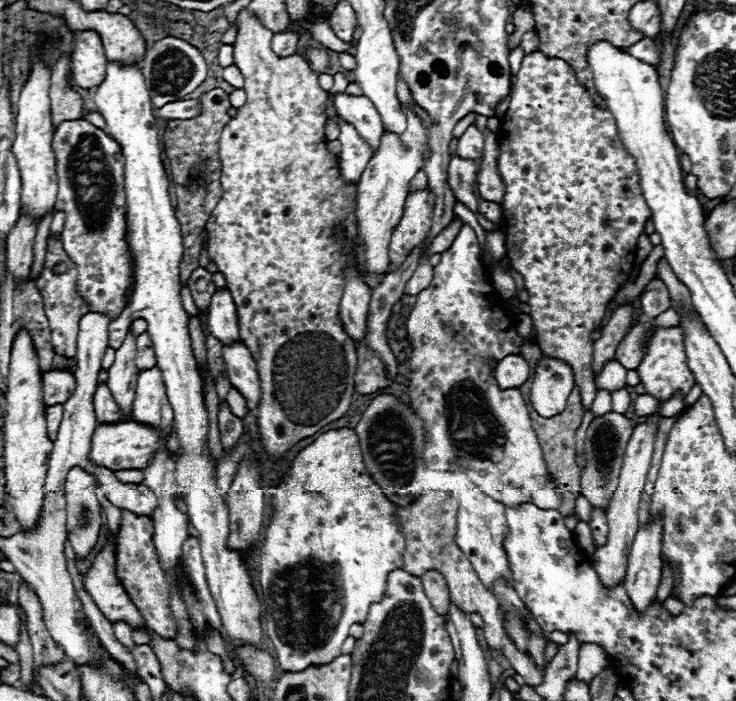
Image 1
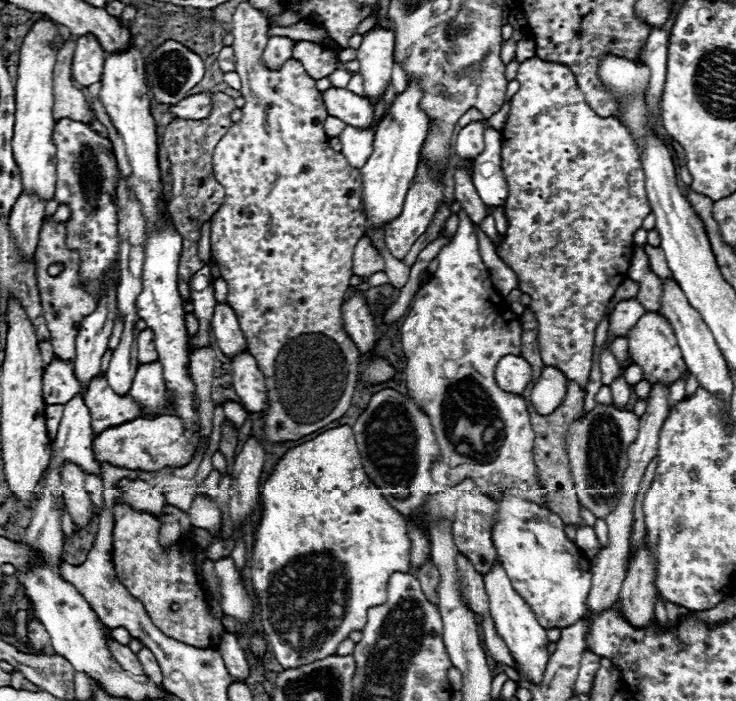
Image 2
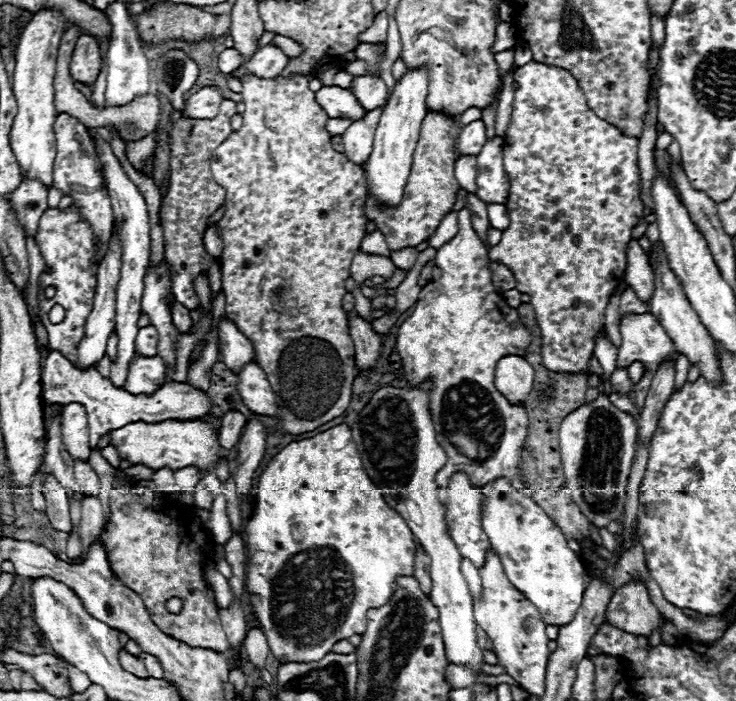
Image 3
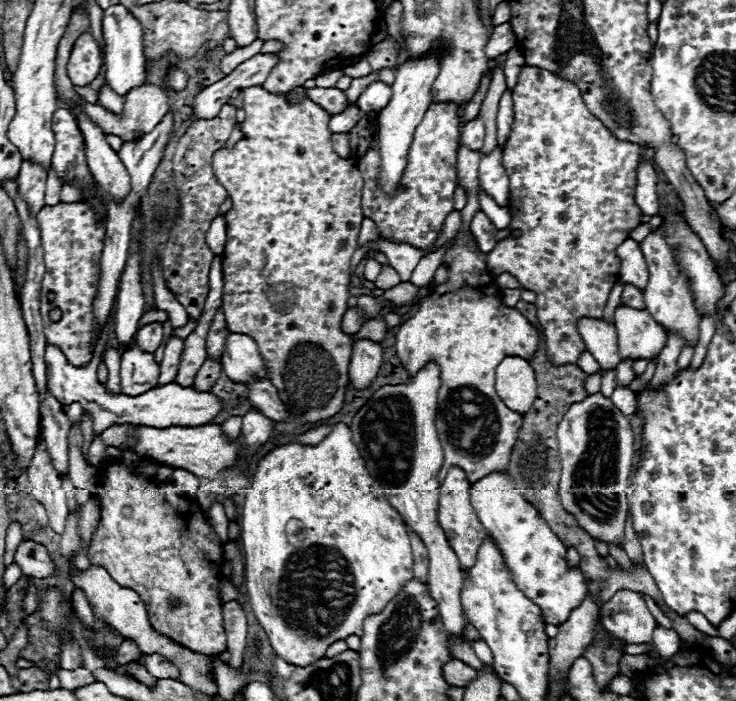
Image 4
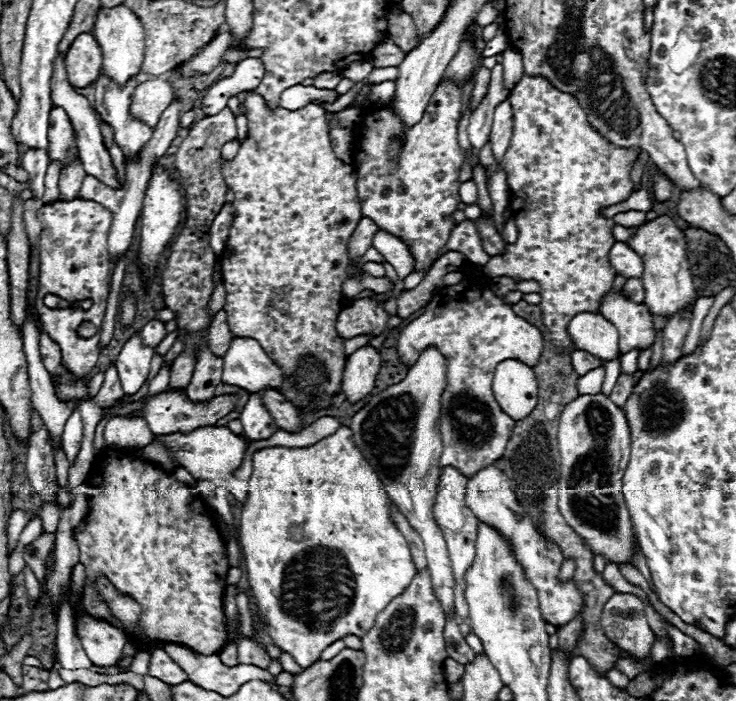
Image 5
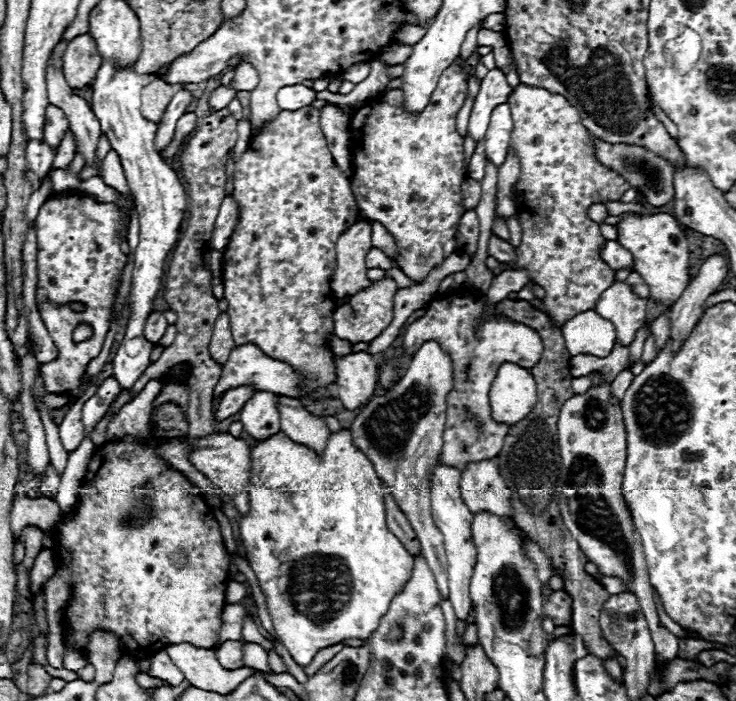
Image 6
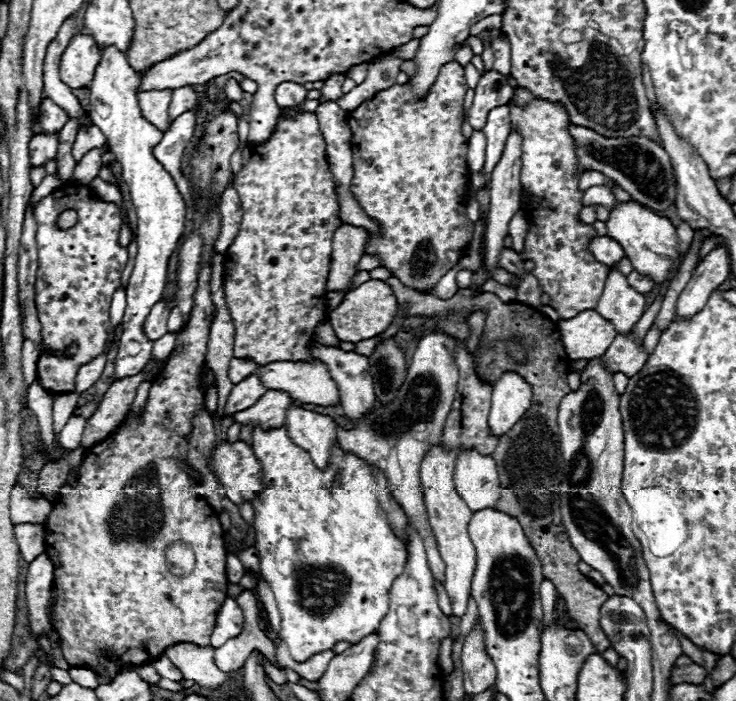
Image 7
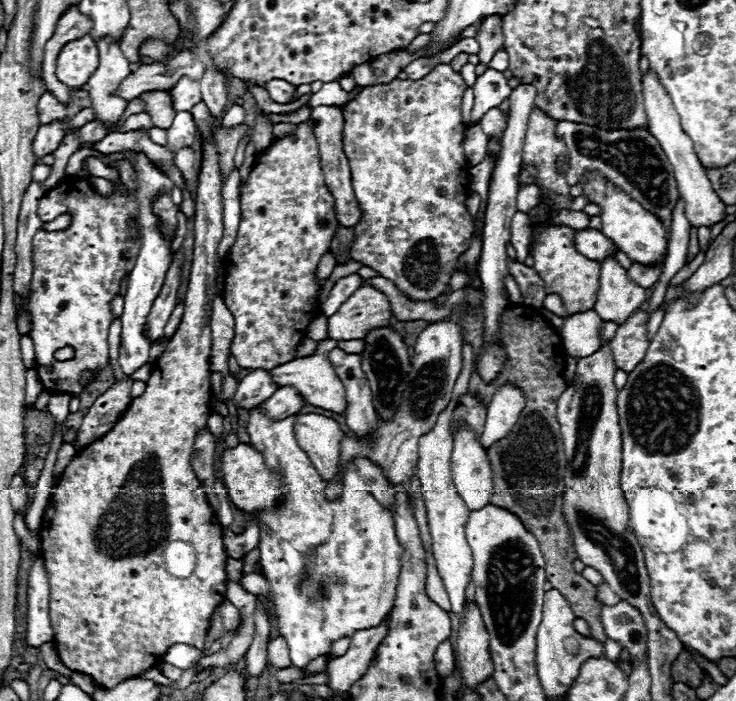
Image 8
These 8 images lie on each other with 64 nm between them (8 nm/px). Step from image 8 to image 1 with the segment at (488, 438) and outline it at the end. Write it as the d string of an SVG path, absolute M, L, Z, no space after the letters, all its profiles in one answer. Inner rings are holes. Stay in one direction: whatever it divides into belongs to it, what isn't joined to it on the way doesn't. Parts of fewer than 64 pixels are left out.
M508 354L496 366L496 380L502 388L520 388L530 376L528 362L518 354Z

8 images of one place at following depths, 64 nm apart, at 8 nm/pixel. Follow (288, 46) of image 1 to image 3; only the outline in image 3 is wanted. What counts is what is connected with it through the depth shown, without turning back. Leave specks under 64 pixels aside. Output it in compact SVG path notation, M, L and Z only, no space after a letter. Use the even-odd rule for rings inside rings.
M266 44L262 50L254 54L254 58L246 64L246 68L260 78L272 78L280 74L286 64L288 64L288 56L282 52L282 48L274 44Z

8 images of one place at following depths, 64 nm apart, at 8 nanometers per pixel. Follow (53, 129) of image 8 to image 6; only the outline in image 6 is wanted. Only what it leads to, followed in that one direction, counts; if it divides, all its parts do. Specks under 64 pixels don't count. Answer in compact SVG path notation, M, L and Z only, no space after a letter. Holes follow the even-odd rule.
M28 142L26 158L28 158L28 170L34 172L38 182L42 184L42 180L46 178L50 166L52 166L52 160L54 160L50 146L46 142Z

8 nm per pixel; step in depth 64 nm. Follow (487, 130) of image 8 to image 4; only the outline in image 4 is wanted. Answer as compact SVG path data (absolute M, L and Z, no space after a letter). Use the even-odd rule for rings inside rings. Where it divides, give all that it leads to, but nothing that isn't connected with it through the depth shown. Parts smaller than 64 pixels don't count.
M506 88L502 98L500 98L500 106L498 106L498 116L496 116L496 124L498 124L498 144L504 148L510 130L512 130L512 120L514 120L514 112L512 112L512 90Z

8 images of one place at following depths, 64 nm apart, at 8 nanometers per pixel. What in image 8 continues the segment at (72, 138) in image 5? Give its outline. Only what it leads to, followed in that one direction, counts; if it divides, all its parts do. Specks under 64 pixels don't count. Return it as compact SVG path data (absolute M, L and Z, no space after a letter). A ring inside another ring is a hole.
M44 92L38 100L38 116L42 124L54 122L54 120L66 120L66 106L60 104L50 92Z

